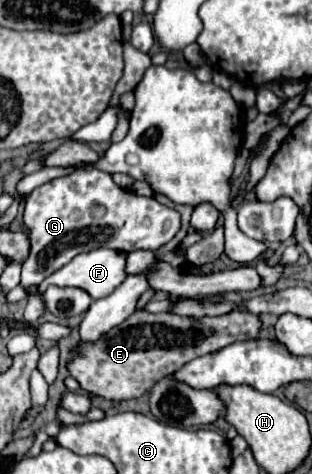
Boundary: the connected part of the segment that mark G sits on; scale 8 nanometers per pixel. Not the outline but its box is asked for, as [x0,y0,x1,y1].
[22,167,182,289]

